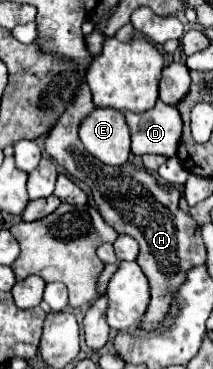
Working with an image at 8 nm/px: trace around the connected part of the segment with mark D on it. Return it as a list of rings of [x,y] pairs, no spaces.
[[[156,102],[154,108],[134,114],[126,112],[126,122],[132,132],[132,152],[144,154],[164,154],[174,156],[182,136],[180,112],[164,102]]]

